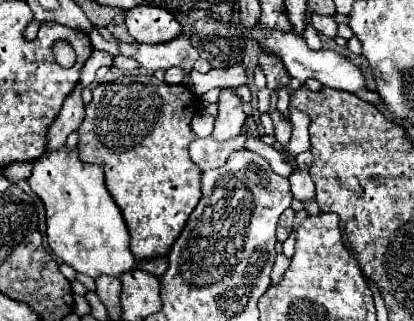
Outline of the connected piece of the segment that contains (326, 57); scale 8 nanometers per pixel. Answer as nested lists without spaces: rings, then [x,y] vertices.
[[[258,21],[254,27],[250,27],[248,37],[254,39],[254,41],[258,41],[258,45],[260,45],[264,51],[280,57],[280,61],[284,63],[286,71],[288,71],[292,77],[296,77],[300,83],[304,83],[306,79],[318,79],[324,87],[350,91],[350,93],[360,93],[360,91],[368,89],[362,67],[354,65],[346,55],[340,55],[340,53],[336,53],[336,51],[324,51],[324,49],[312,51],[312,49],[308,49],[308,45],[304,43],[304,37],[302,37],[300,33],[296,33],[296,31],[266,29],[266,27]]]

